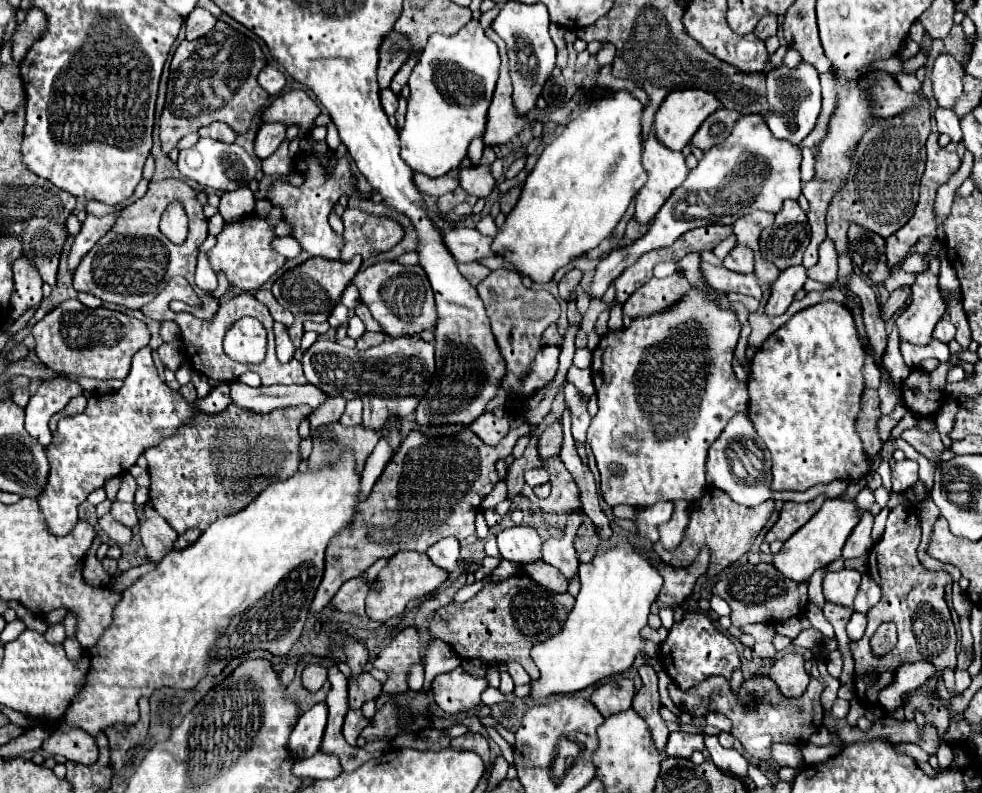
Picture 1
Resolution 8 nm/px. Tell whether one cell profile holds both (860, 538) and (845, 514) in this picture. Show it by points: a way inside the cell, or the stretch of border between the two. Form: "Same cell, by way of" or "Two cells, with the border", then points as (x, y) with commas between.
Two cells, with the border (841, 555), (848, 536), (850, 536), (856, 524), (860, 521), (860, 515)

